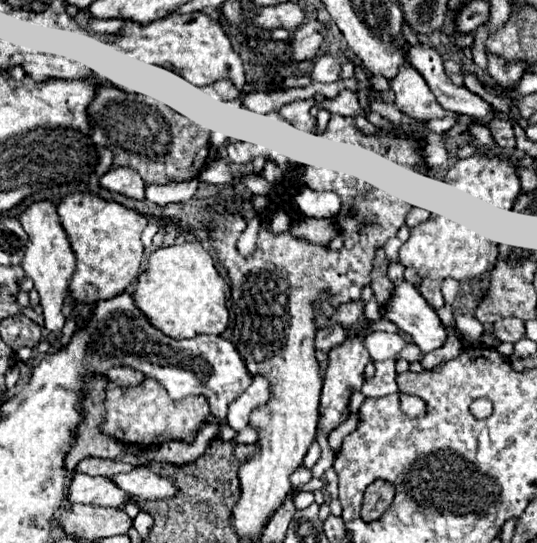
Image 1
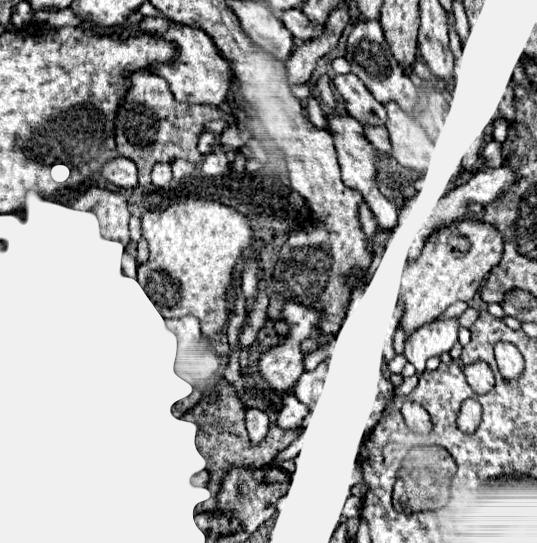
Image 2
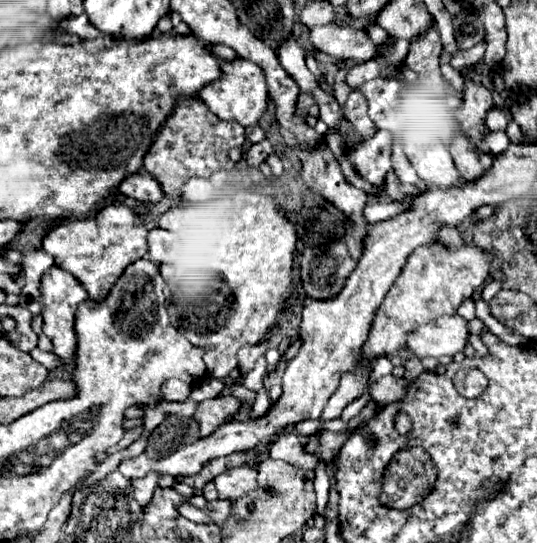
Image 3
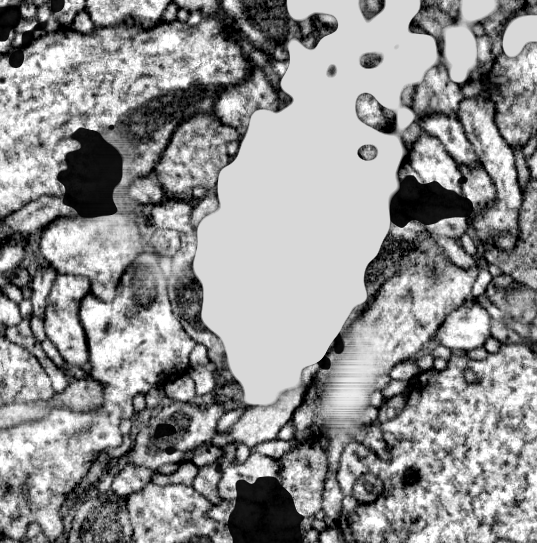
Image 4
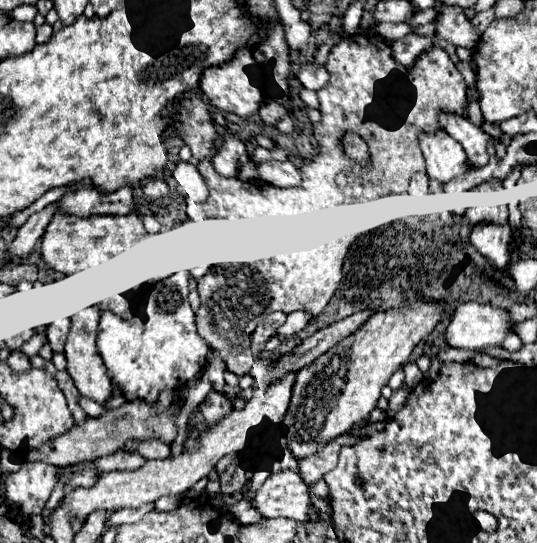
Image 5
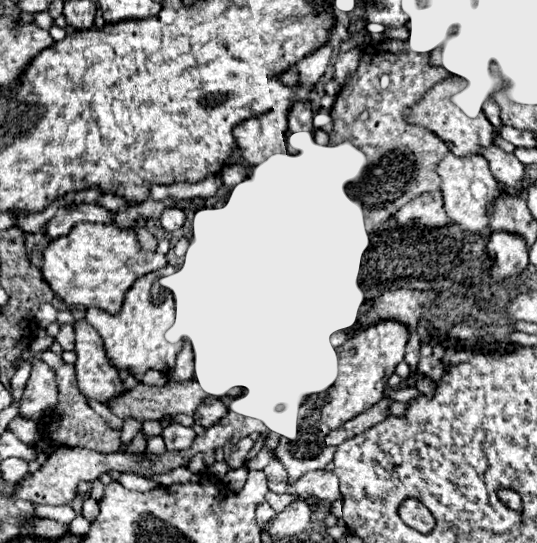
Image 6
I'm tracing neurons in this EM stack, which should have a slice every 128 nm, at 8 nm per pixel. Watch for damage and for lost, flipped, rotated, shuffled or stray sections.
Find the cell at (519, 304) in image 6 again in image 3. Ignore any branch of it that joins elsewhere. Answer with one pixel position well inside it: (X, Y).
(443, 339)

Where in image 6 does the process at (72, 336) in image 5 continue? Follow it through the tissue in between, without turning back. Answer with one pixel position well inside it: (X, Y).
(97, 380)

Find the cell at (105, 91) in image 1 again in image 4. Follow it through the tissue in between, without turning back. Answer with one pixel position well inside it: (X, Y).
(196, 156)

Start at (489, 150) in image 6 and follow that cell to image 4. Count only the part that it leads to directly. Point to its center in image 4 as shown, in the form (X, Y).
(447, 128)

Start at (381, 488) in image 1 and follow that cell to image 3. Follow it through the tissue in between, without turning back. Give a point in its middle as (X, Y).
(410, 477)

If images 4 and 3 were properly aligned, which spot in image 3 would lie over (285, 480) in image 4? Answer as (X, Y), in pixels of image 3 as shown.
(287, 484)

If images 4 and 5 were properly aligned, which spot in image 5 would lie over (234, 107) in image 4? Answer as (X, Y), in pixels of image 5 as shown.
(208, 75)

